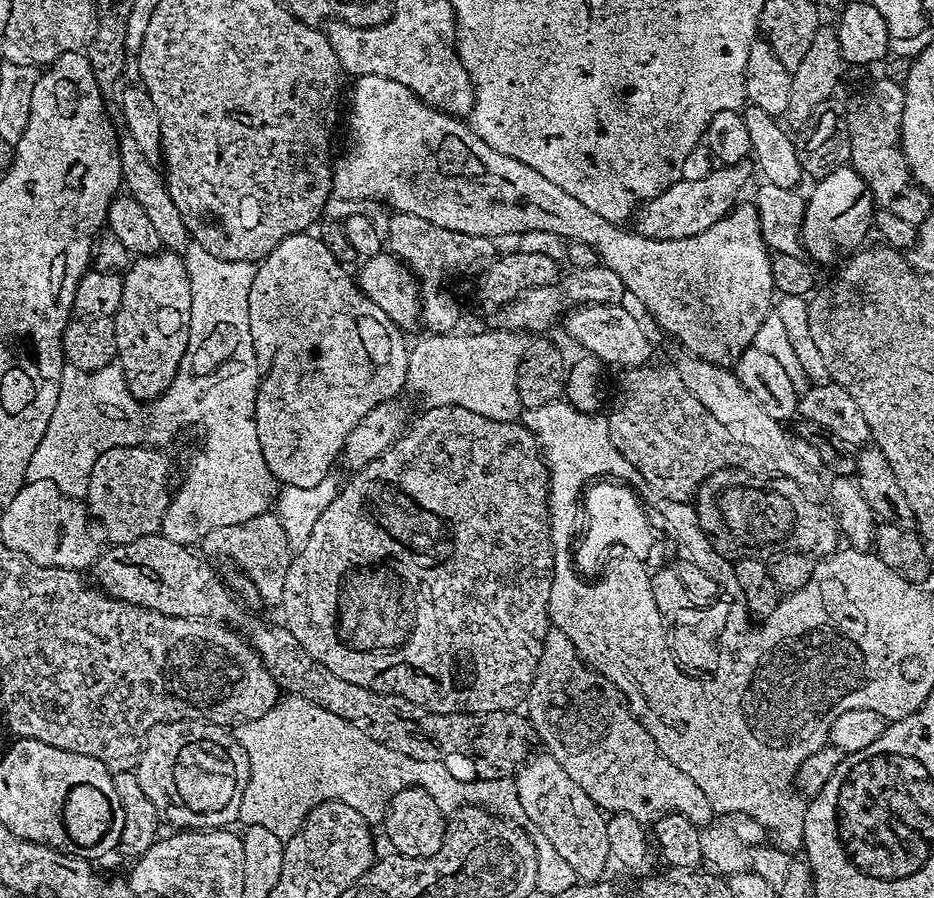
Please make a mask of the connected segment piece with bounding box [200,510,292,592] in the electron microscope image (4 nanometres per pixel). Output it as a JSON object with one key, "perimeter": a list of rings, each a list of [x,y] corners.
{"perimeter":[[[270,510],[259,512],[244,524],[215,528],[201,535],[201,553],[207,557],[226,556],[230,558],[247,576],[256,591],[260,586],[260,576],[272,576],[276,572],[276,584],[283,592],[286,582],[286,570],[292,557],[292,546],[286,537],[283,521]]]}

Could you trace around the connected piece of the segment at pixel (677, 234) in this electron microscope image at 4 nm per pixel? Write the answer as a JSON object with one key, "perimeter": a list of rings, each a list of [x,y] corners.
{"perimeter":[[[732,164],[729,168],[716,168],[713,172],[698,177],[697,180],[681,178],[677,184],[671,184],[665,192],[641,207],[644,209],[640,212],[638,231],[654,239],[666,240],[686,239],[687,236],[704,231],[728,212],[733,211],[737,203],[736,195],[743,190],[751,172],[752,168],[748,164]]]}

